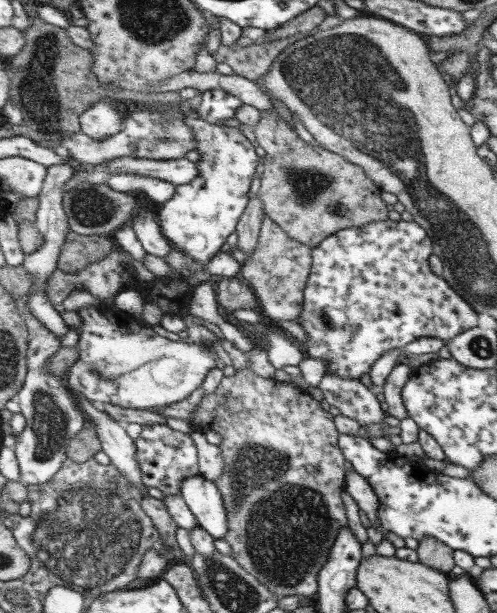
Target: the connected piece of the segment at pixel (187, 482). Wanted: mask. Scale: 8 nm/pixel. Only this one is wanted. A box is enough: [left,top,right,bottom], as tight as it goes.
[181,475,229,540]

